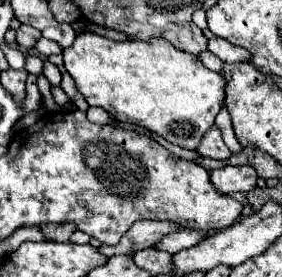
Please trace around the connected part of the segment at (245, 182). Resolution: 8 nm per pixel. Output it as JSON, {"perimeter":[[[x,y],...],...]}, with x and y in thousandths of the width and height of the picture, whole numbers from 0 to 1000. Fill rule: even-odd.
{"perimeter":[[[809,596],[787,610],[745,617],[745,653],[780,704],[816,704],[830,690],[879,697],[908,675],[908,646],[915,632],[887,596],[865,596],[865,603]]]}

